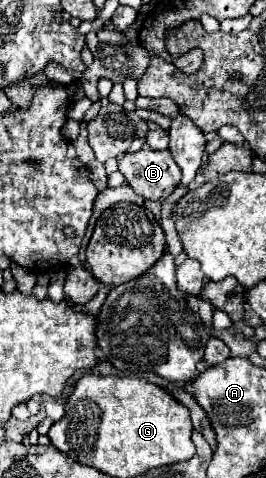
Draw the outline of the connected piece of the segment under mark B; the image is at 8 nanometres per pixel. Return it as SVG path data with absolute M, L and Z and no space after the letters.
M147 144L135 154L119 158L125 182L147 200L165 200L181 182L181 170L169 150L153 150Z

